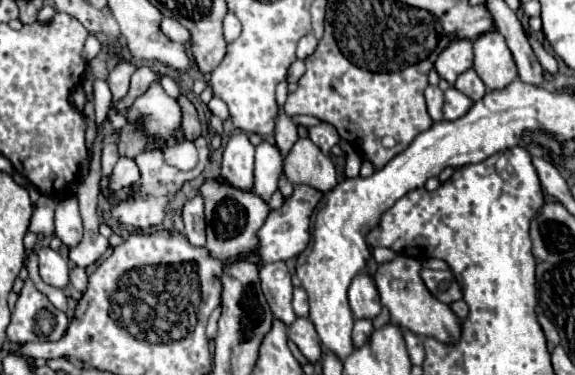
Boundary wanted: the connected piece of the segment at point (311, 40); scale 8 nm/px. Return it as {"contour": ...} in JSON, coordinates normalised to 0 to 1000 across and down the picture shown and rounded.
{"contour":[[[543,88],[529,93],[529,99],[518,109],[518,131],[515,131],[518,157],[532,157],[536,147],[543,147],[543,141],[550,136],[550,120],[553,120],[553,109],[550,109],[550,99],[546,99]]]}

